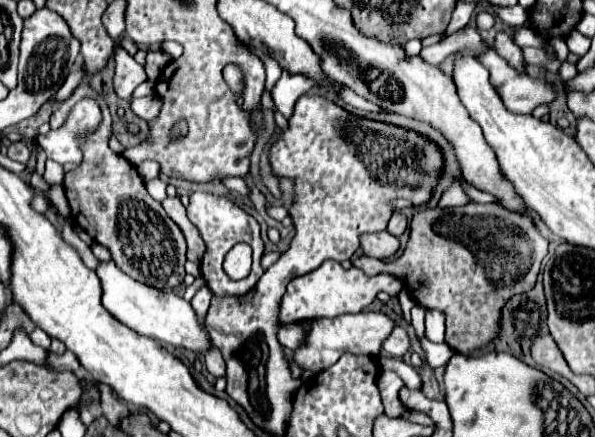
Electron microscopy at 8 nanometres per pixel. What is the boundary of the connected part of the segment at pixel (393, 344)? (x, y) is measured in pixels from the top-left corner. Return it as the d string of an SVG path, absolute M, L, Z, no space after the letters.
M397 326L397 330L393 330L393 334L385 340L385 346L383 346L383 354L391 356L391 358L403 358L411 348L411 340L409 340L409 334L405 328Z

